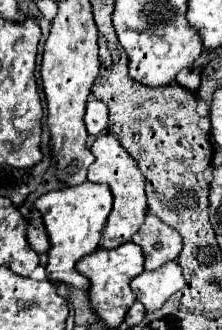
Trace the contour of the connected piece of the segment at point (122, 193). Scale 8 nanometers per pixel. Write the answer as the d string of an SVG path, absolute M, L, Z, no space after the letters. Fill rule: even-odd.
M102 134L98 136L92 146L90 146L92 154L96 156L96 162L88 168L88 182L102 182L110 188L112 196L114 196L114 208L108 216L108 224L104 228L102 234L102 248L118 248L120 244L128 242L136 230L140 228L140 224L146 218L146 194L144 194L144 176L136 164L136 160L122 148L120 140L114 134Z

